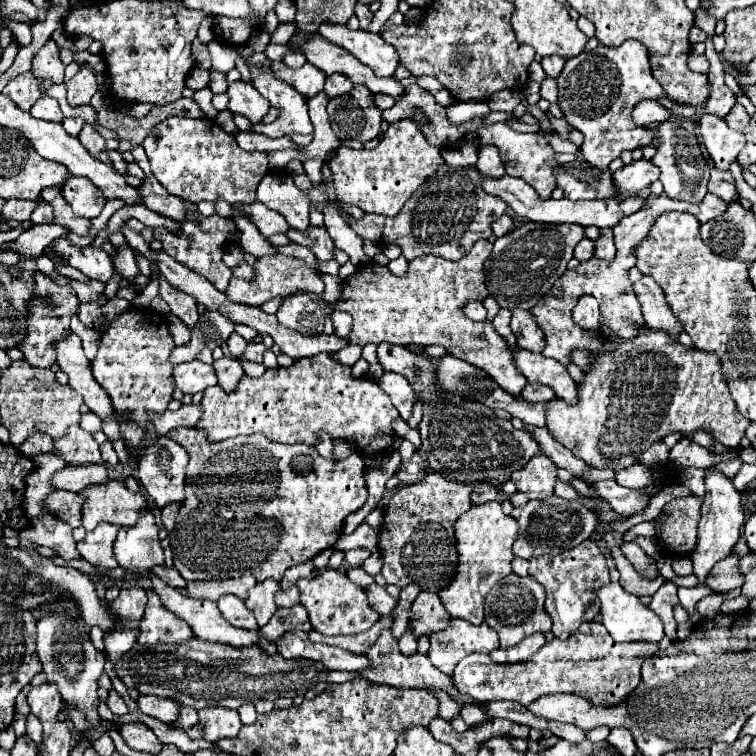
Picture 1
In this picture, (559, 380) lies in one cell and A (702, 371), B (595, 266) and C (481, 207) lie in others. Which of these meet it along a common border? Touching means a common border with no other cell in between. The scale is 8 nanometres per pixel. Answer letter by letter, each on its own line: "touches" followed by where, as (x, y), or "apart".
A: touches (566, 400)
B: touches (553, 358)
C: apart

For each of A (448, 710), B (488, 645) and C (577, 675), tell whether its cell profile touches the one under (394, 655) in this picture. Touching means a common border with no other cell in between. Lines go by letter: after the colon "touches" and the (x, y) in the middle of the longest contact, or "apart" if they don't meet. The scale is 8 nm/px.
A: touches (447, 693)
B: touches (437, 667)
C: touches (460, 691)

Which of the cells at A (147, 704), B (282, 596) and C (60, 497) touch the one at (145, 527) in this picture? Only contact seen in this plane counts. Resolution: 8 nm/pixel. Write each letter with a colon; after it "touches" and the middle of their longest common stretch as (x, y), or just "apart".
A: apart
B: apart
C: apart

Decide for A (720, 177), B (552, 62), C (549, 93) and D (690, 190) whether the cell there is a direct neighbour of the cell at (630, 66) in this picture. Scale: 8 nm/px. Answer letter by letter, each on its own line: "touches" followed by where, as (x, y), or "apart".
A: apart
B: touches (561, 69)
C: touches (557, 90)
D: touches (654, 135)

